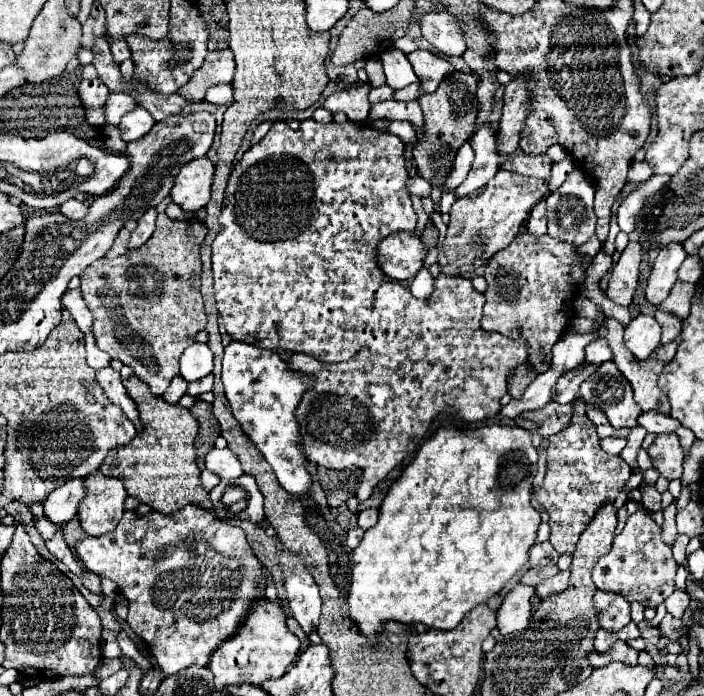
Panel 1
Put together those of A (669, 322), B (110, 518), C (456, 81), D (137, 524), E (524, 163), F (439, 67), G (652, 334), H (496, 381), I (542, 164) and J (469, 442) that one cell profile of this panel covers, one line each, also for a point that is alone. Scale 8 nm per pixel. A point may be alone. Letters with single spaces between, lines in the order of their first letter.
A
B
C
D
E I
F
G
H
J

